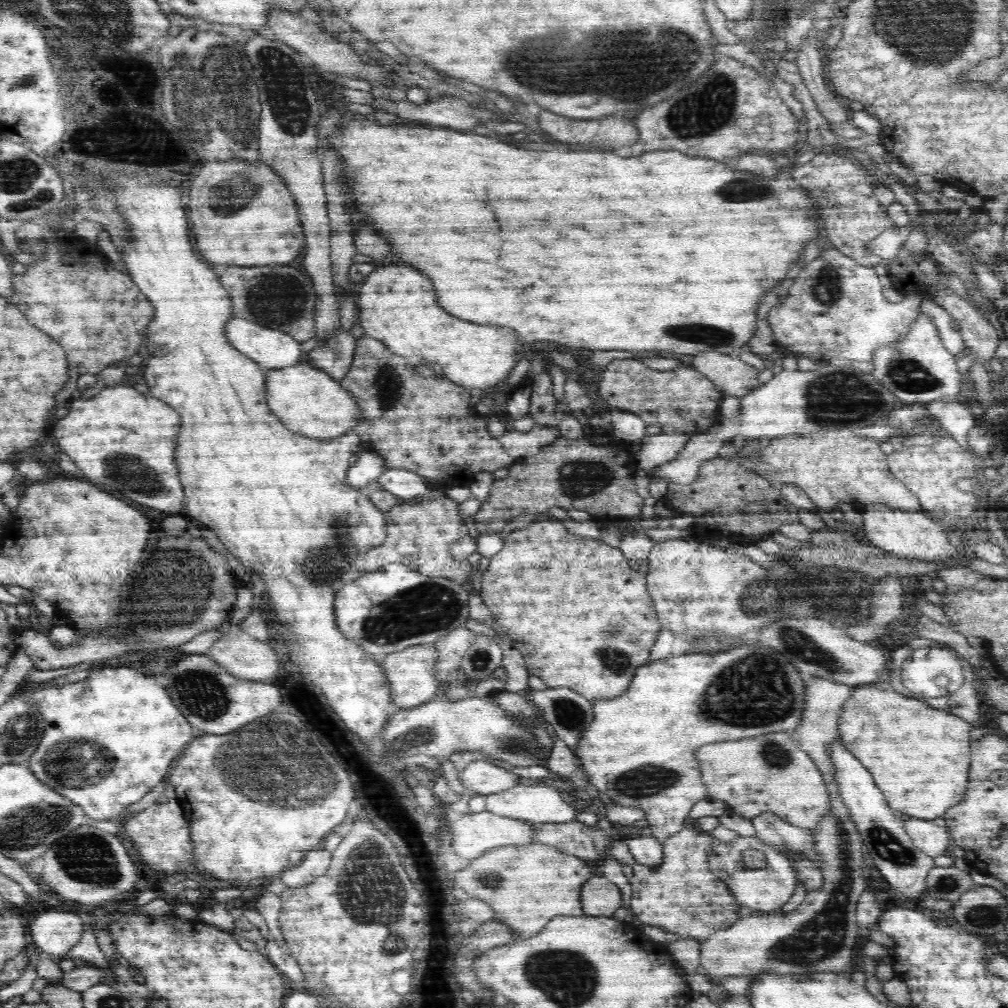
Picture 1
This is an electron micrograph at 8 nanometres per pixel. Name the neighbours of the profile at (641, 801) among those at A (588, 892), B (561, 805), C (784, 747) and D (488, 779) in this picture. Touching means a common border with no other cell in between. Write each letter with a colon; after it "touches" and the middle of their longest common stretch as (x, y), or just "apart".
A: apart
B: apart
C: touches (726, 740)
D: apart

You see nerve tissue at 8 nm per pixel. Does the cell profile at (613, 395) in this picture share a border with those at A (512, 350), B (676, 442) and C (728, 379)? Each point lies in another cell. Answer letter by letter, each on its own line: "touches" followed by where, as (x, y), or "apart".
A: apart
B: touches (676, 433)
C: touches (708, 378)

